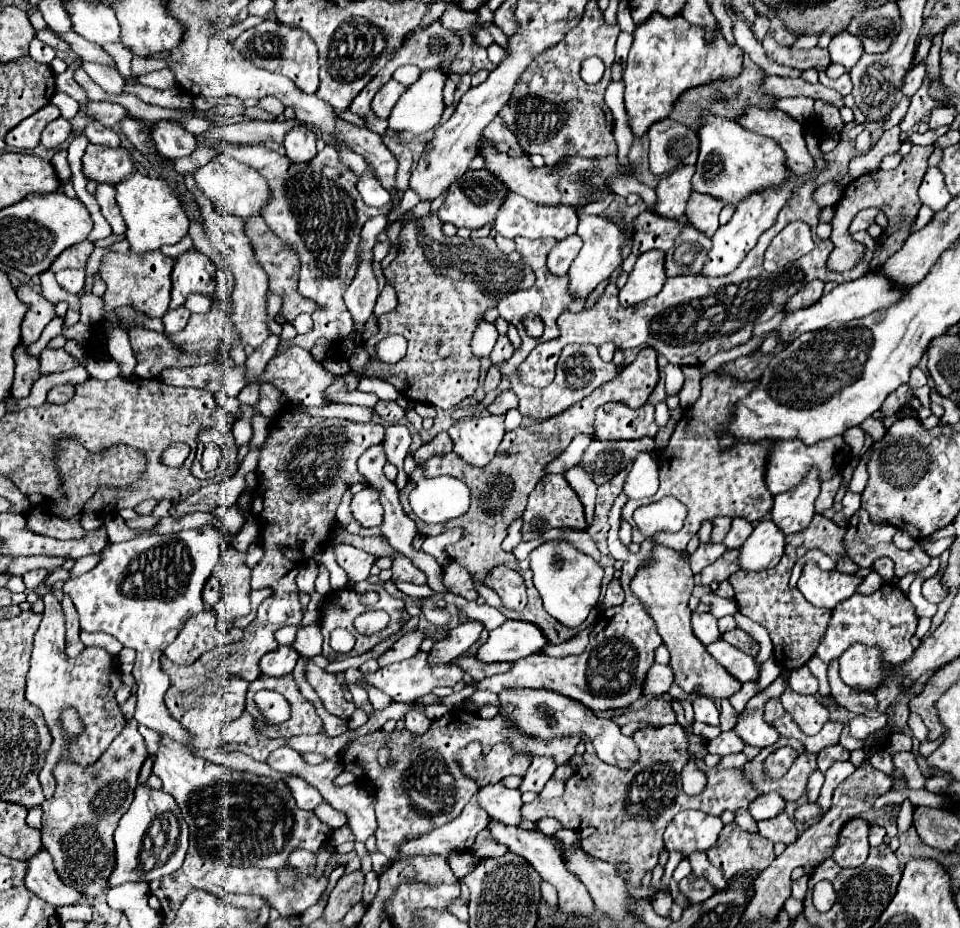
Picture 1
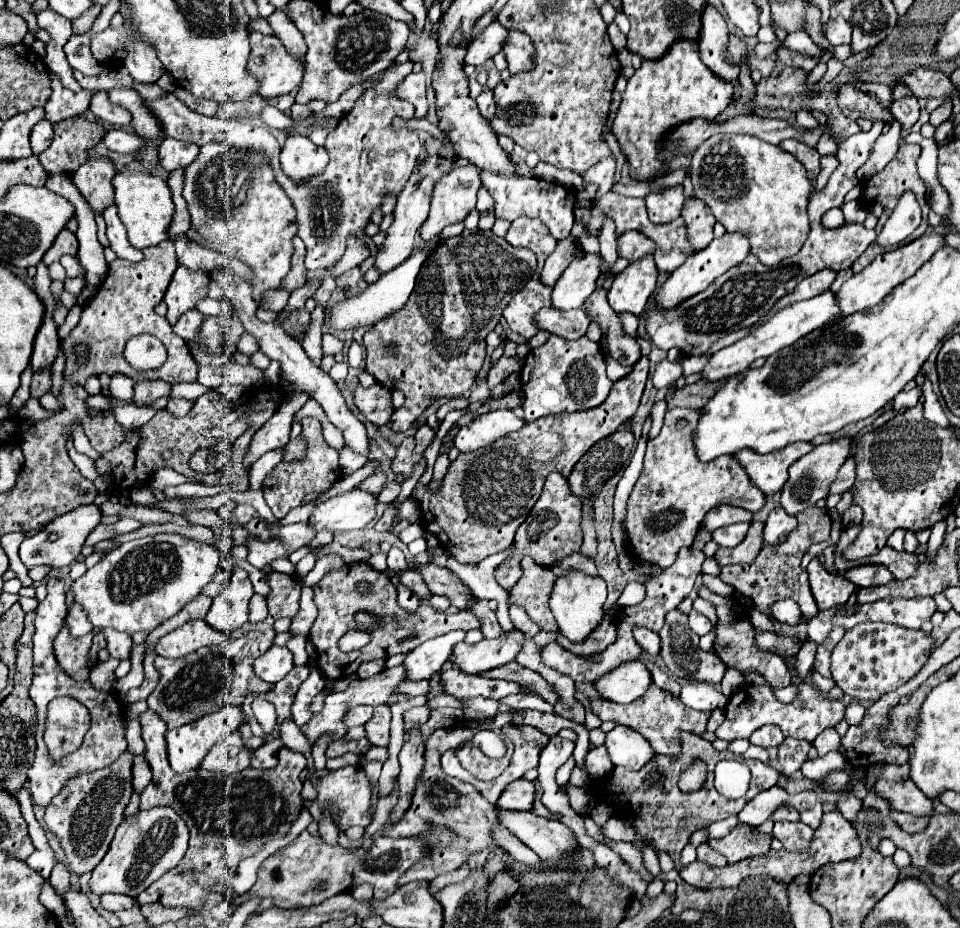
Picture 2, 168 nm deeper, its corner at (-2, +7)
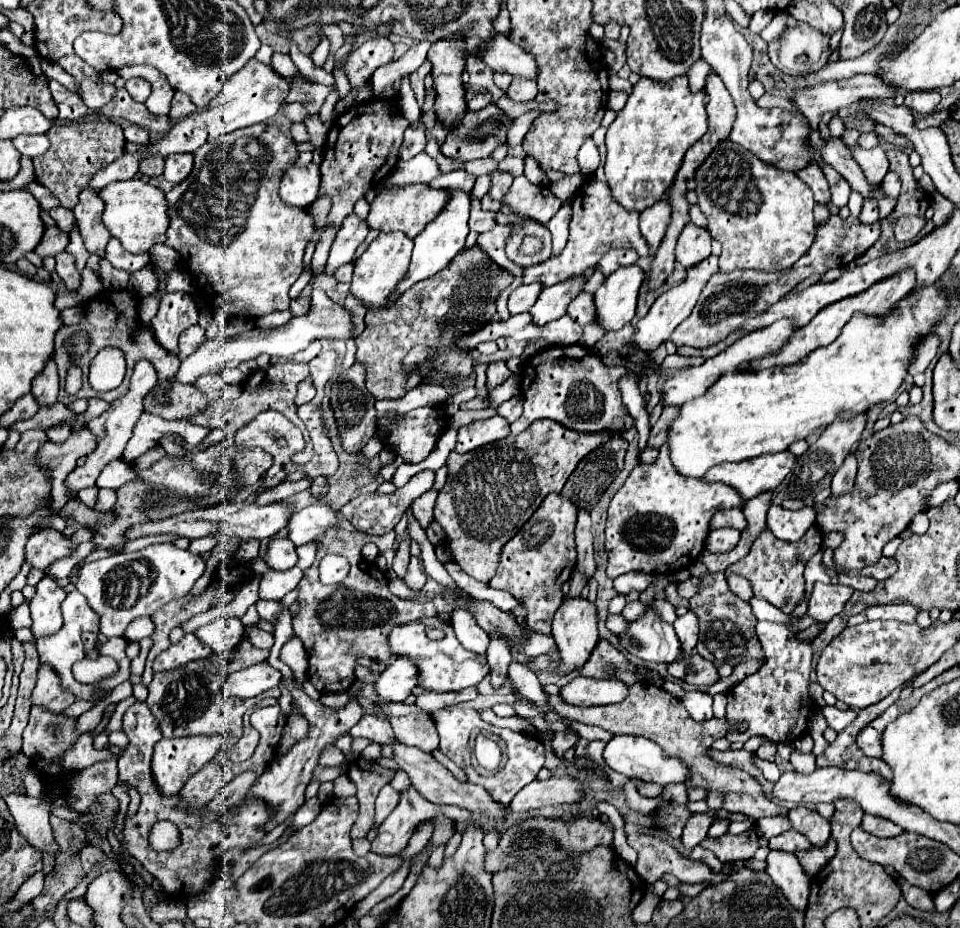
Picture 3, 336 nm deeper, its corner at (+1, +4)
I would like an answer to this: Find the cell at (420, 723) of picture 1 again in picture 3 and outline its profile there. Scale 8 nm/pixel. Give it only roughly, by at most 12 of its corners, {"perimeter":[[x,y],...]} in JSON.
{"perimeter":[[410,785],[378,827],[372,851],[396,855],[428,817],[468,823],[470,813],[434,805]]}

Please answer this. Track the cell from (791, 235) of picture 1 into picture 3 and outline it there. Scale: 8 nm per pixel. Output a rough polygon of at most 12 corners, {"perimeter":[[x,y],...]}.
{"perimeter":[[724,139],[694,191],[720,271],[786,269],[810,249],[796,173]]}

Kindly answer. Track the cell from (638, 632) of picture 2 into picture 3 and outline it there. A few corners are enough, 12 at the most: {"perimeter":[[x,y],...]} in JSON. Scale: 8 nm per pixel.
{"perimeter":[[608,615],[606,627],[626,635],[630,623],[622,615]]}

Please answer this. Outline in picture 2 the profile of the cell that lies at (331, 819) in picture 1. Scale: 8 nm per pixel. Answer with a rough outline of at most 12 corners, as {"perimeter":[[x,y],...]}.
{"perimeter":[[361,764],[317,784],[323,814],[341,808],[339,826],[367,828],[373,786]]}

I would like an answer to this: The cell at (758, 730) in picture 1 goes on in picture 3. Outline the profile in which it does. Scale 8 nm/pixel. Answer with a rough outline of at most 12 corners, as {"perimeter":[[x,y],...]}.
{"perimeter":[[762,737],[762,745],[756,751],[760,759],[774,761],[776,743]]}

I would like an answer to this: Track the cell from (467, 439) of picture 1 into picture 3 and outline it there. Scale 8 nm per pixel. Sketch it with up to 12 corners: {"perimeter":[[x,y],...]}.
{"perimeter":[[500,415],[458,429],[456,451],[472,449],[510,435]]}

